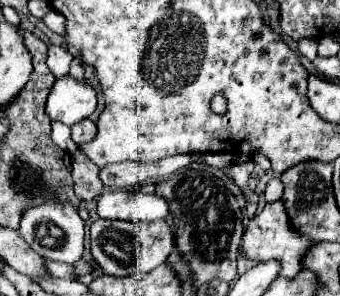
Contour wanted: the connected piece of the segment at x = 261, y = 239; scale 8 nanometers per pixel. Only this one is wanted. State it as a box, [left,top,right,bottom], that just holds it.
[241,201,315,279]

